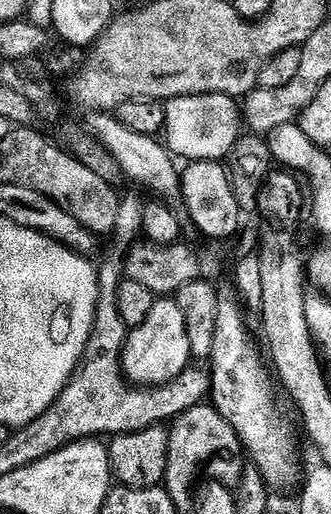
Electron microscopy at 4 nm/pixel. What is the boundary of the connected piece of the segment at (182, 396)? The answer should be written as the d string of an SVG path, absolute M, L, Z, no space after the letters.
M125 197L120 204L120 211L116 217L116 229L111 239L112 247L96 270L97 302L96 315L93 317L92 330L88 334L88 341L80 355L79 363L72 371L71 378L61 390L60 395L52 402L48 410L42 411L35 420L27 426L19 427L24 434L24 442L28 442L28 434L36 434L32 442L32 462L61 450L71 442L88 440L93 436L115 436L145 430L157 424L167 423L177 414L186 412L191 406L201 405L200 393L205 393L206 386L194 379L188 378L180 382L175 394L168 384L135 385L125 377L121 369L120 357L123 356L124 342L129 338L129 327L119 310L119 290L122 275L125 273L125 254L130 244L137 241L136 233L141 233L143 220L142 202L136 198Z

